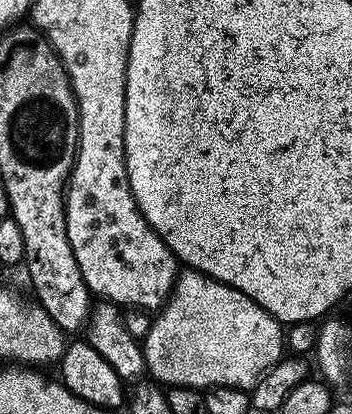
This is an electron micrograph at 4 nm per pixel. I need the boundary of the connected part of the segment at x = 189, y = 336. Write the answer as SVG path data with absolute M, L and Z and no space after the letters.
M185 268L184 270L178 271L177 280L173 283L173 293L170 294L169 301L152 317L149 329L147 330L147 338L143 341L143 347L145 350L145 366L148 375L152 377L156 383L175 388L200 388L202 390L218 388L219 386L231 386L232 388L252 390L259 382L259 378L263 373L283 359L283 353L287 348L286 333L283 331L283 325L280 320L276 320L271 313L263 310L263 306L259 306L251 298L247 298L247 294L243 294L239 290L235 290L231 286L219 282L215 278L205 276L202 272L196 272L194 268Z

